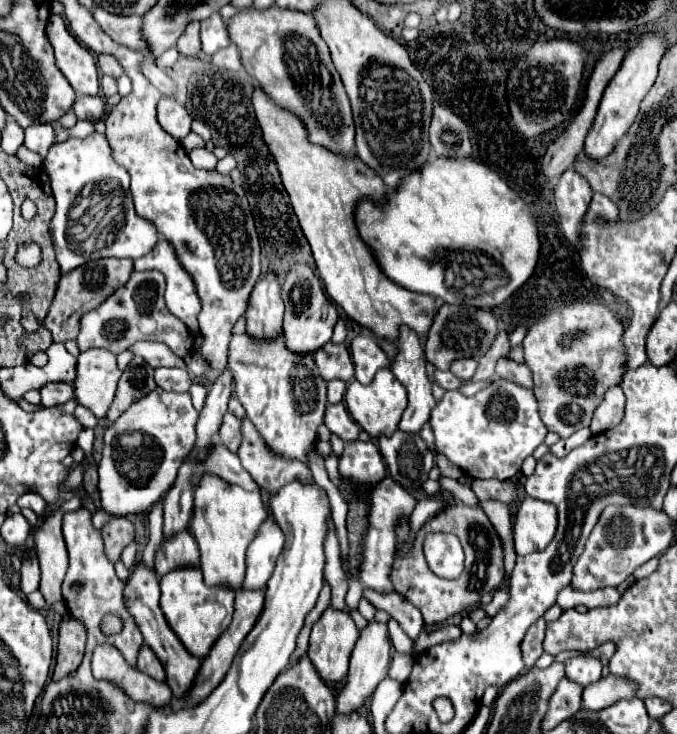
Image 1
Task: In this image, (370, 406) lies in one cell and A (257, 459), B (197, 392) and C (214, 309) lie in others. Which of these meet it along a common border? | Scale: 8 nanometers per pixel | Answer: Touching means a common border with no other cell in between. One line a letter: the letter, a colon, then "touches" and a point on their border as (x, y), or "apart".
A: apart
B: apart
C: apart

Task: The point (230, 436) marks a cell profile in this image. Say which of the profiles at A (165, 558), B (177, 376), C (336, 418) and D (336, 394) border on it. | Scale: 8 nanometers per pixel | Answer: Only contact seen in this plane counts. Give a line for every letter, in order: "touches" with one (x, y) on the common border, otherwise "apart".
A: apart
B: apart
C: apart
D: apart

